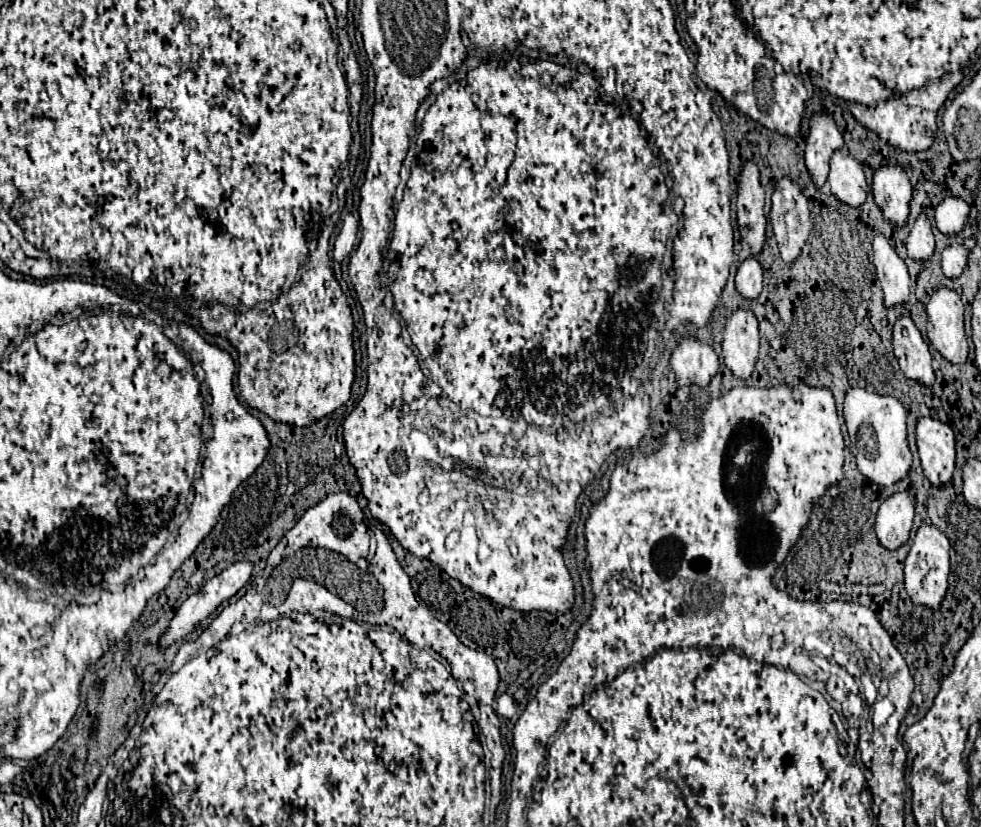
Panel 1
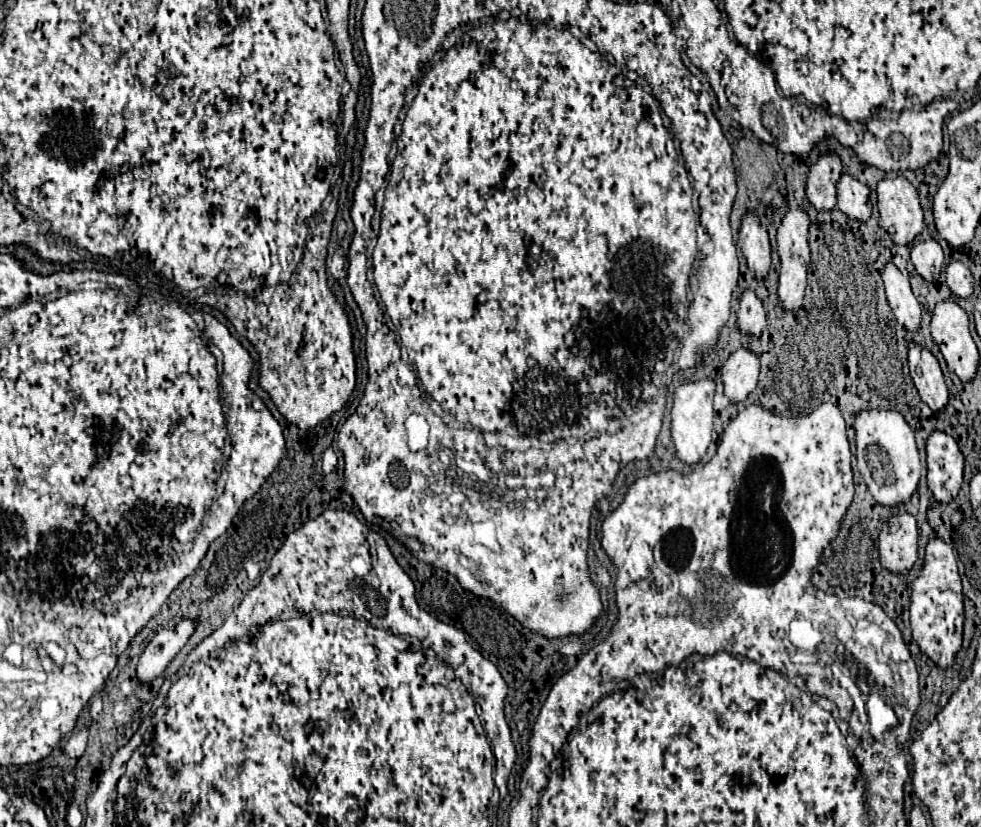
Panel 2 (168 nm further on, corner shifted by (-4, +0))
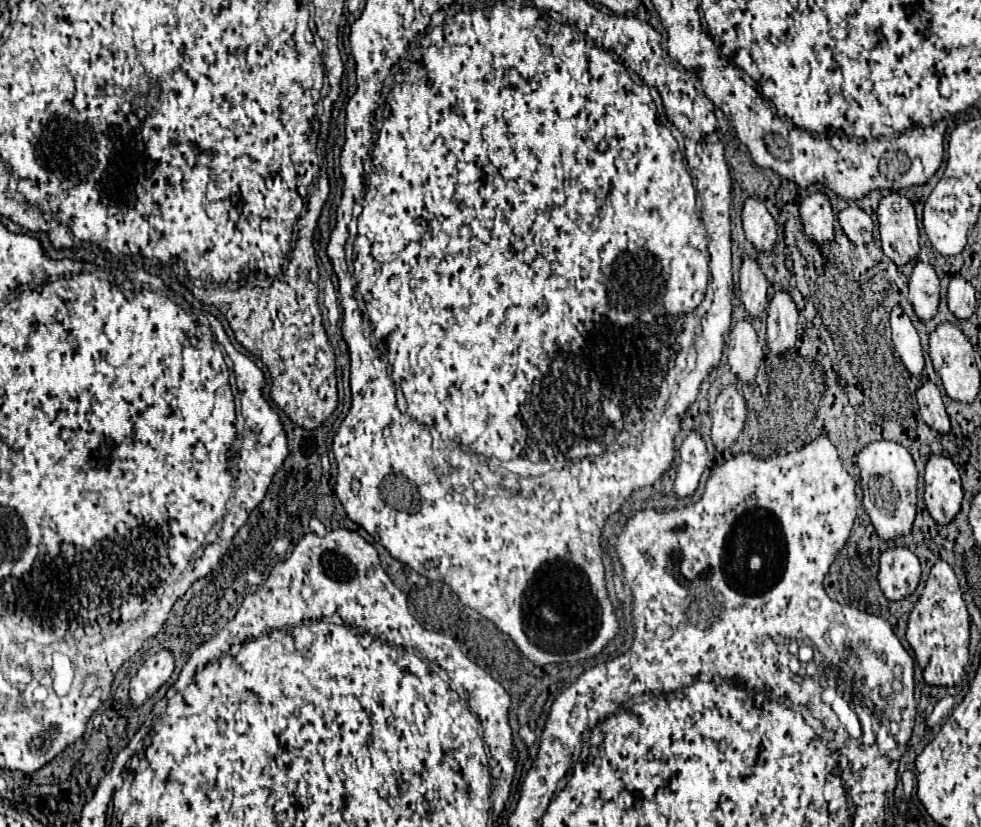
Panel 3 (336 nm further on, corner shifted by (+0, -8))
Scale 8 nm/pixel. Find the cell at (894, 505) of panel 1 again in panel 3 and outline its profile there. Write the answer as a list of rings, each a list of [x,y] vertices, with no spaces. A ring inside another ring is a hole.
[[[891,547],[881,555],[879,587],[889,601],[901,601],[915,593],[921,579],[919,559],[907,547]]]

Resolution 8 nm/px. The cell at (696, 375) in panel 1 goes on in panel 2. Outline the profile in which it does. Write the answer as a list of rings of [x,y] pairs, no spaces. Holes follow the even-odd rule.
[[[709,377],[701,381],[683,383],[675,389],[673,407],[671,407],[671,437],[677,445],[677,457],[685,463],[697,463],[705,455],[711,443],[713,393],[715,393],[715,381]]]

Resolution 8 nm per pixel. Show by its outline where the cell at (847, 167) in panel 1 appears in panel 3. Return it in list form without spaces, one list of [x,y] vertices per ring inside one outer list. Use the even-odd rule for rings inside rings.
[[[849,205],[839,213],[839,225],[855,245],[867,245],[873,241],[873,221],[857,205]]]

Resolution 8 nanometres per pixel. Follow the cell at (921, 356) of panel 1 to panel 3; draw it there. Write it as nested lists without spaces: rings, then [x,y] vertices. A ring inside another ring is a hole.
[[[927,381],[919,387],[917,391],[917,401],[919,401],[919,413],[921,419],[937,433],[949,433],[951,431],[951,423],[949,423],[949,415],[945,411],[943,399],[939,395],[939,389]]]

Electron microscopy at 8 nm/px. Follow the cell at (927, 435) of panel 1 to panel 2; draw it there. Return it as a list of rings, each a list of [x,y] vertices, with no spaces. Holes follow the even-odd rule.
[[[933,431],[927,437],[927,485],[937,501],[949,503],[957,497],[963,481],[963,463],[963,453],[949,433]]]

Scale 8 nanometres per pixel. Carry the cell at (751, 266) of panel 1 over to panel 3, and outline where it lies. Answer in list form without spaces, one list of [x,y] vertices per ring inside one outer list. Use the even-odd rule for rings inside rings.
[[[739,321],[731,329],[727,343],[729,367],[743,385],[753,383],[759,363],[763,361],[763,349],[757,341],[757,331],[749,321]]]

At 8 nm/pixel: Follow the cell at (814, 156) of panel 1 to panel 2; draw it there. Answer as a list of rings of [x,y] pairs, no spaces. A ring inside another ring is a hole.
[[[825,153],[811,165],[807,177],[807,199],[815,209],[835,207],[835,183],[841,171],[841,159],[835,153]]]

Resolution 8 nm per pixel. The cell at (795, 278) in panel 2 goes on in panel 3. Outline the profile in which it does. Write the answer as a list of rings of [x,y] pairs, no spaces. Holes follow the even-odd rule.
[[[781,291],[771,299],[769,309],[767,309],[767,347],[769,347],[769,351],[773,355],[785,355],[795,347],[795,341],[797,341],[797,335],[795,335],[797,317],[799,317],[799,311],[797,311],[797,307],[795,307],[789,293]]]

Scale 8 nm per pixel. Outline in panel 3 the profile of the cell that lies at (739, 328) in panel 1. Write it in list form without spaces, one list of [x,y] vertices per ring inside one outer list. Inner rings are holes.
[[[735,385],[725,387],[713,405],[713,429],[711,441],[717,451],[729,449],[741,435],[747,417],[743,393]]]

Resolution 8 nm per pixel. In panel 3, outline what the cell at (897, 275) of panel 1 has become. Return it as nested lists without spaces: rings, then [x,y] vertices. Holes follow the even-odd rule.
[[[899,305],[891,311],[891,333],[893,333],[895,351],[899,353],[907,371],[911,375],[919,377],[923,373],[923,367],[925,367],[919,335],[915,331],[913,323],[909,321],[909,317],[903,315],[903,309]]]

